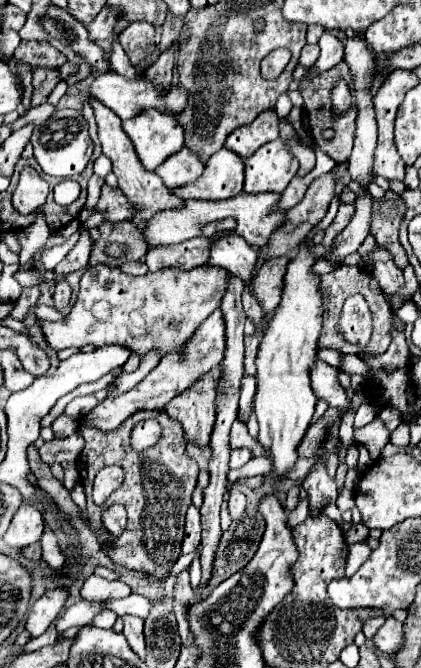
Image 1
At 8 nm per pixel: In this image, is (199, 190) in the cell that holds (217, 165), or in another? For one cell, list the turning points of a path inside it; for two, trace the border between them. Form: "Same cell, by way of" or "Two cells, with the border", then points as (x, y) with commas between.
Same cell, by way of (216, 182)

